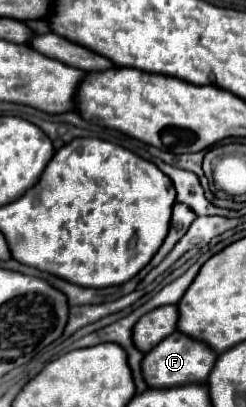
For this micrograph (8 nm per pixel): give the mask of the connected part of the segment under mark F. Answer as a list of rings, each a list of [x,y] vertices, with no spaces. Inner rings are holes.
[[[177,330],[171,336],[167,336],[161,344],[157,344],[151,352],[145,354],[141,368],[149,388],[171,388],[183,384],[205,384],[211,368],[215,366],[215,360],[217,354],[213,348]]]

